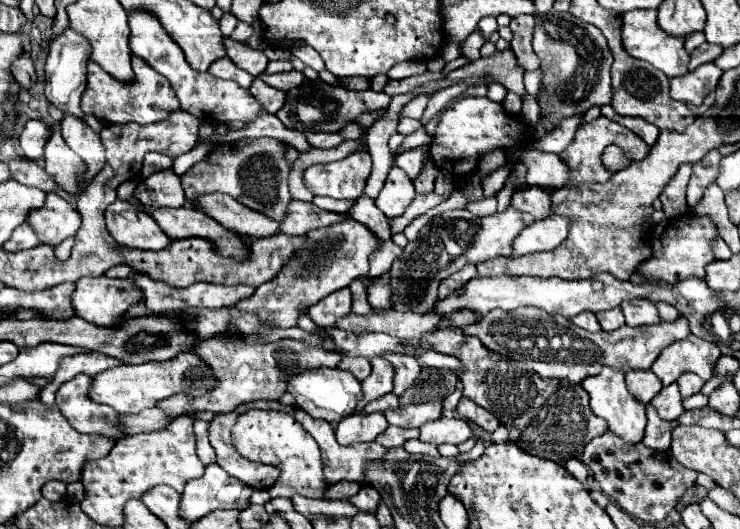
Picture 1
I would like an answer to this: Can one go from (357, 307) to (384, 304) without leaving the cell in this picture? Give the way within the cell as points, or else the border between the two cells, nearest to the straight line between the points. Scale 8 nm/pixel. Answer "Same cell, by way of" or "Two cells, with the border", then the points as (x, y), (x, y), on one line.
Two cells, with the border (361, 278), (361, 280), (363, 280), (364, 282), (364, 285), (367, 287), (368, 299), (370, 305), (373, 307), (373, 310)

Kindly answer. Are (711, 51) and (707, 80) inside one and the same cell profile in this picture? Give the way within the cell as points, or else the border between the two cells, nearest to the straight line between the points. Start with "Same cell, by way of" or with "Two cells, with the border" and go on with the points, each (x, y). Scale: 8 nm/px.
Two cells, with the border (689, 72), (693, 71), (694, 69), (697, 69), (700, 65), (703, 65), (704, 63), (714, 62)

